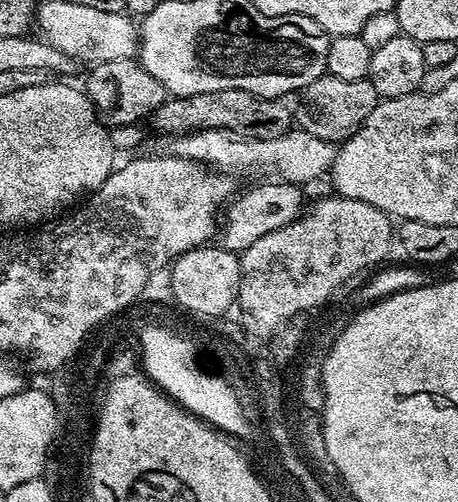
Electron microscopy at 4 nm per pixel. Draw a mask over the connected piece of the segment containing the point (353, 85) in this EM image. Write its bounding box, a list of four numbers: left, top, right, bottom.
[294,72,377,144]

